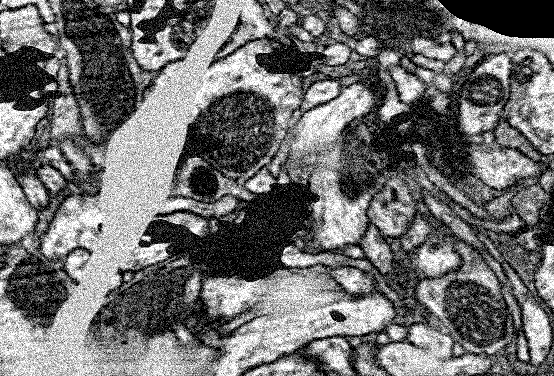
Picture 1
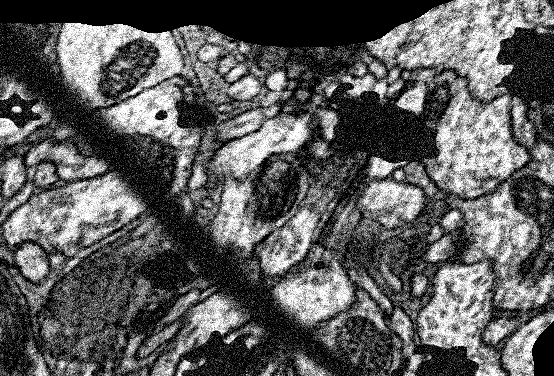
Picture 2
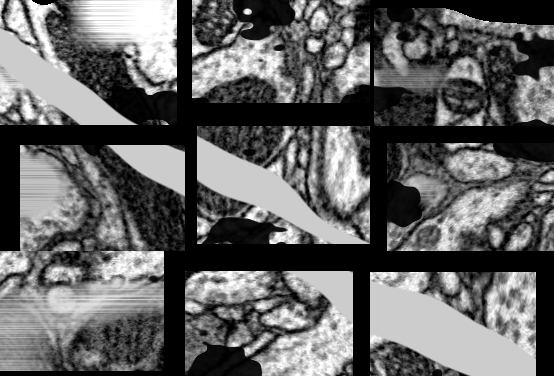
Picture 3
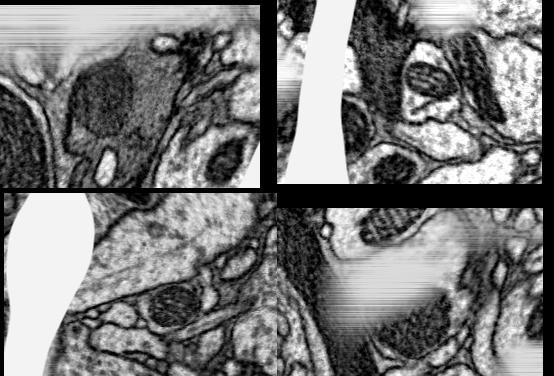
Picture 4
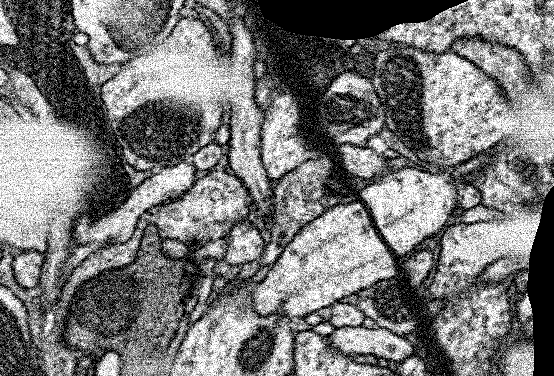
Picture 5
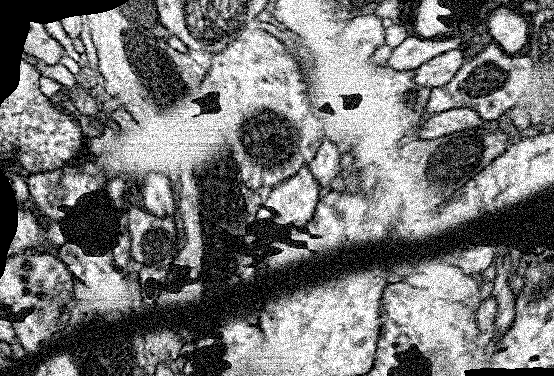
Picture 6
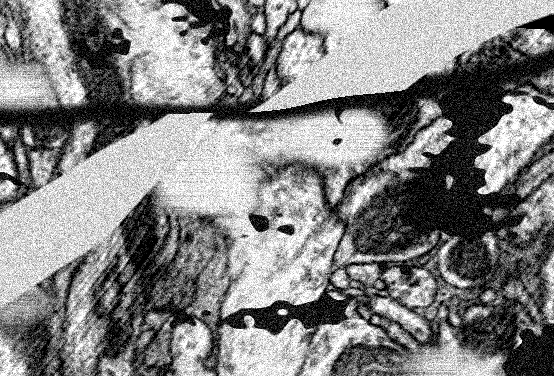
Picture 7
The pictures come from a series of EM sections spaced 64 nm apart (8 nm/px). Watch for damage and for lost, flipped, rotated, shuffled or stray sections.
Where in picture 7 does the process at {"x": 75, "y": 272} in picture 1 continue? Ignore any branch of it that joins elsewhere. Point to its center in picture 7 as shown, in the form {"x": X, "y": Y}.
{"x": 43, "y": 164}

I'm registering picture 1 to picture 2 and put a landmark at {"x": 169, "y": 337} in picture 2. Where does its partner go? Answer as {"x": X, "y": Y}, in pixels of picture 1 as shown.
{"x": 224, "y": 353}

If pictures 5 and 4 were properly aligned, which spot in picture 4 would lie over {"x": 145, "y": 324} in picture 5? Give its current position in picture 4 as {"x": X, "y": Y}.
{"x": 140, "y": 124}

